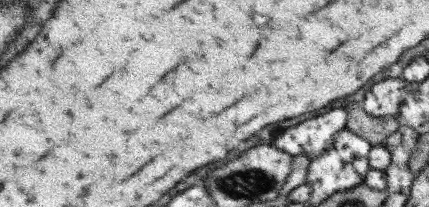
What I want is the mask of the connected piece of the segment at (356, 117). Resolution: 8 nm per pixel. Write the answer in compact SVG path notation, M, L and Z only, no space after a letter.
M353 103L348 108L348 129L371 141L373 146L385 145L386 140L401 126L396 116L372 116L363 103Z

